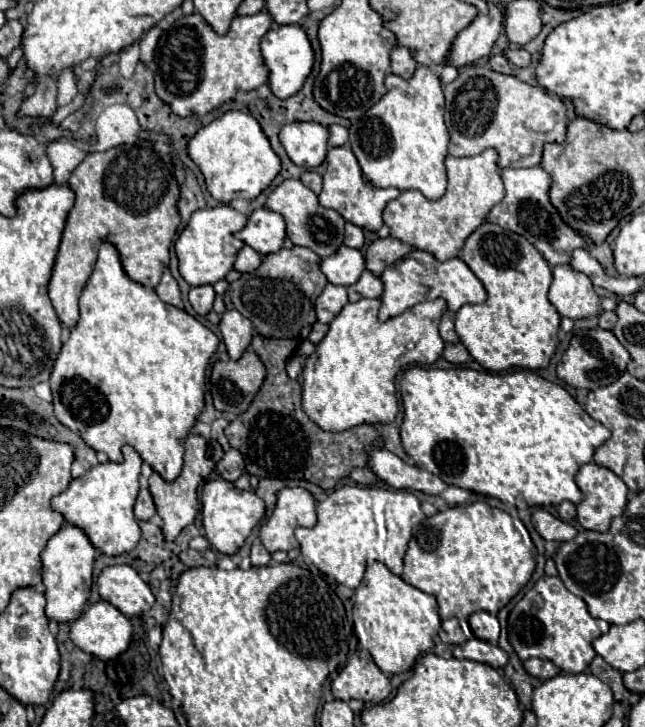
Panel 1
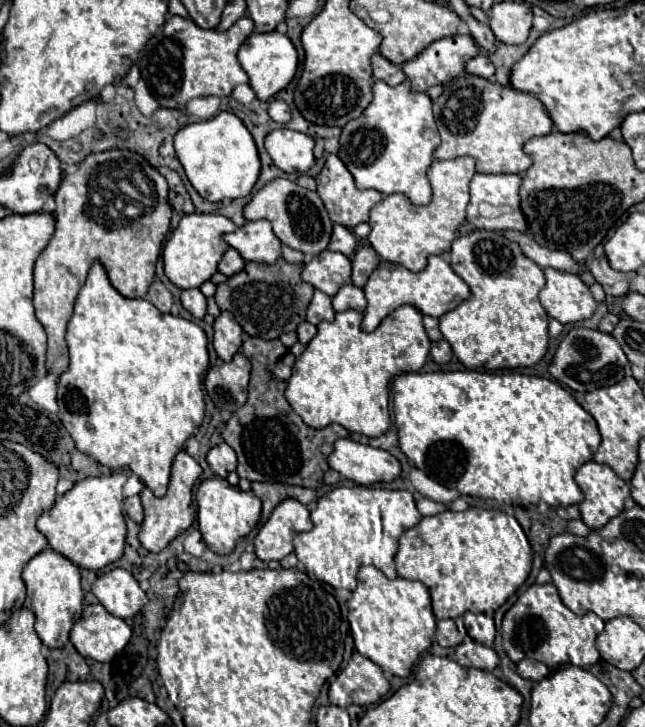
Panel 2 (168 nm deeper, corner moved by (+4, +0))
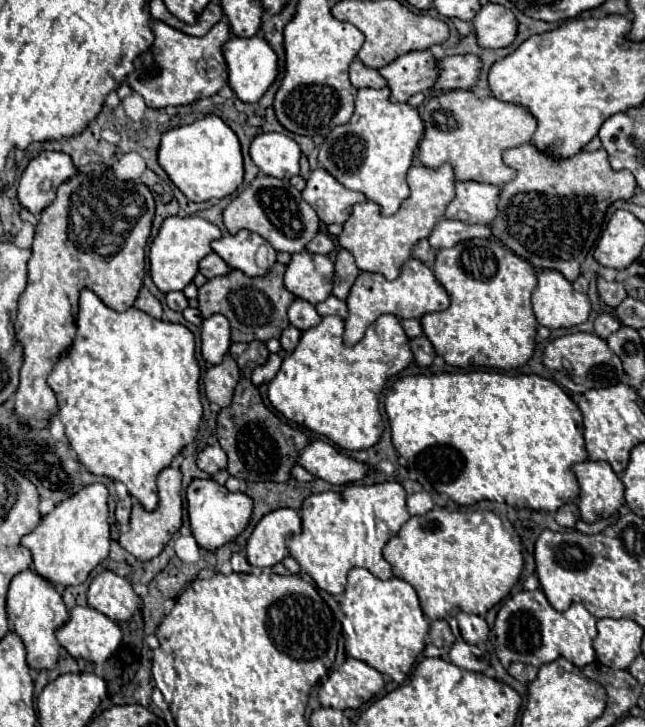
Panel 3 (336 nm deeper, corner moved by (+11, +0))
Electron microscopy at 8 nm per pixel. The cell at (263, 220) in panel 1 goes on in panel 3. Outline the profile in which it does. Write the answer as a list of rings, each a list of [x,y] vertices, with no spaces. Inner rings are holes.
[[[239,230],[237,234],[225,234],[217,242],[211,244],[213,252],[225,260],[225,264],[233,270],[241,270],[245,276],[263,276],[267,270],[257,268],[255,264],[255,252],[259,246],[269,246],[265,238],[261,238],[255,232]]]

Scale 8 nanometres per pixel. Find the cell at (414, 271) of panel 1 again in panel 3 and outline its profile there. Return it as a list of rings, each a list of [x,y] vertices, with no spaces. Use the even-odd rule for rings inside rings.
[[[407,260],[401,264],[401,272],[399,278],[389,282],[385,280],[381,274],[369,274],[369,272],[361,272],[355,280],[355,284],[351,286],[351,292],[347,296],[347,310],[349,316],[345,320],[345,332],[343,332],[343,342],[345,346],[355,346],[369,324],[373,324],[379,316],[383,314],[393,314],[397,318],[421,318],[427,312],[441,312],[449,306],[449,294],[439,286],[439,282],[435,280],[433,272],[421,264],[419,260]]]

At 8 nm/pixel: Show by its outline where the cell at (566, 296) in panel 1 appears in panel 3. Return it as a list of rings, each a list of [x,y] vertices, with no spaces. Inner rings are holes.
[[[543,270],[533,292],[533,310],[541,326],[571,328],[589,318],[591,302],[587,294],[575,292],[563,274]]]

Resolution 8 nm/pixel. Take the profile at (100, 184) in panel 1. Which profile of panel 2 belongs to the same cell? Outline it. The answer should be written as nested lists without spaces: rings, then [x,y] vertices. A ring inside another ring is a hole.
[[[106,150],[98,154],[88,154],[76,168],[76,172],[66,174],[56,192],[56,230],[48,246],[36,260],[34,266],[34,306],[36,318],[46,328],[48,334],[48,370],[54,374],[64,372],[68,364],[68,344],[66,344],[66,324],[72,316],[78,290],[82,288],[88,270],[94,260],[100,260],[112,280],[112,286],[126,298],[144,298],[148,286],[154,280],[156,262],[160,258],[162,242],[170,230],[172,208],[168,204],[168,184],[166,178],[144,162],[144,156],[132,150]]]

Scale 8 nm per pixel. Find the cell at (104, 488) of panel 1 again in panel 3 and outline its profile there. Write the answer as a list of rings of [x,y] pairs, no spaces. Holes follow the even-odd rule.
[[[91,484],[83,490],[79,490],[73,498],[67,498],[65,502],[61,502],[59,506],[55,506],[55,510],[51,514],[47,514],[41,524],[27,536],[21,538],[21,546],[27,548],[31,552],[33,558],[33,570],[49,580],[55,586],[77,586],[81,582],[87,580],[89,572],[107,558],[109,554],[109,510],[107,510],[107,498],[109,492],[103,484]]]

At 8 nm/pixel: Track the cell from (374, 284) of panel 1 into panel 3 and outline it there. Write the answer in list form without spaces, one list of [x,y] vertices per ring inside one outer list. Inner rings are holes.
[[[329,296],[329,298],[323,300],[321,304],[317,304],[315,310],[317,310],[321,316],[333,314],[333,316],[339,316],[339,318],[343,318],[343,320],[347,318],[347,306],[345,306],[345,302],[339,300],[339,298],[333,298],[333,296]]]

